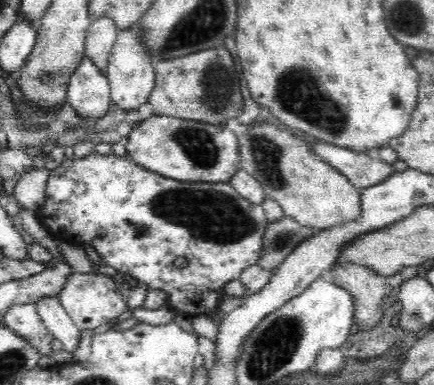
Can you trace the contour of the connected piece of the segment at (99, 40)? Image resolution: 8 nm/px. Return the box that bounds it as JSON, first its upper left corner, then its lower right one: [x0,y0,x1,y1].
[85,18,120,74]

